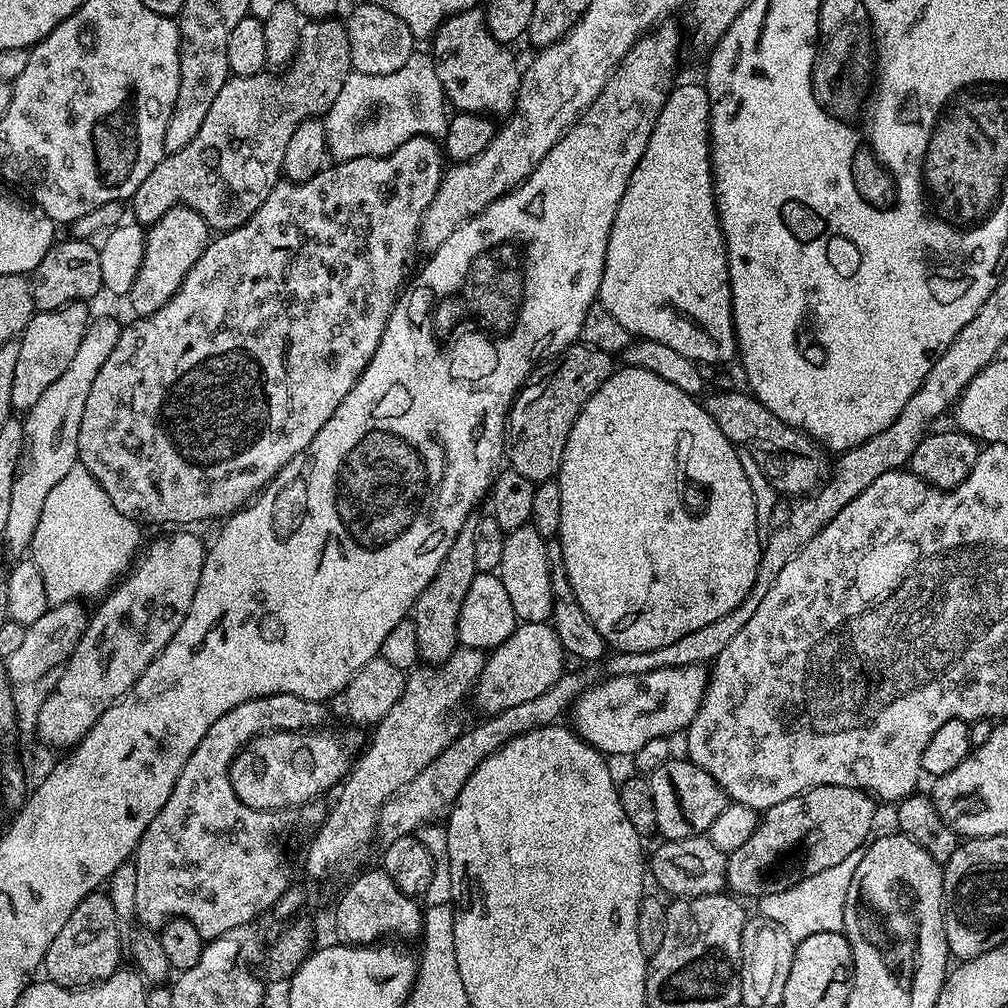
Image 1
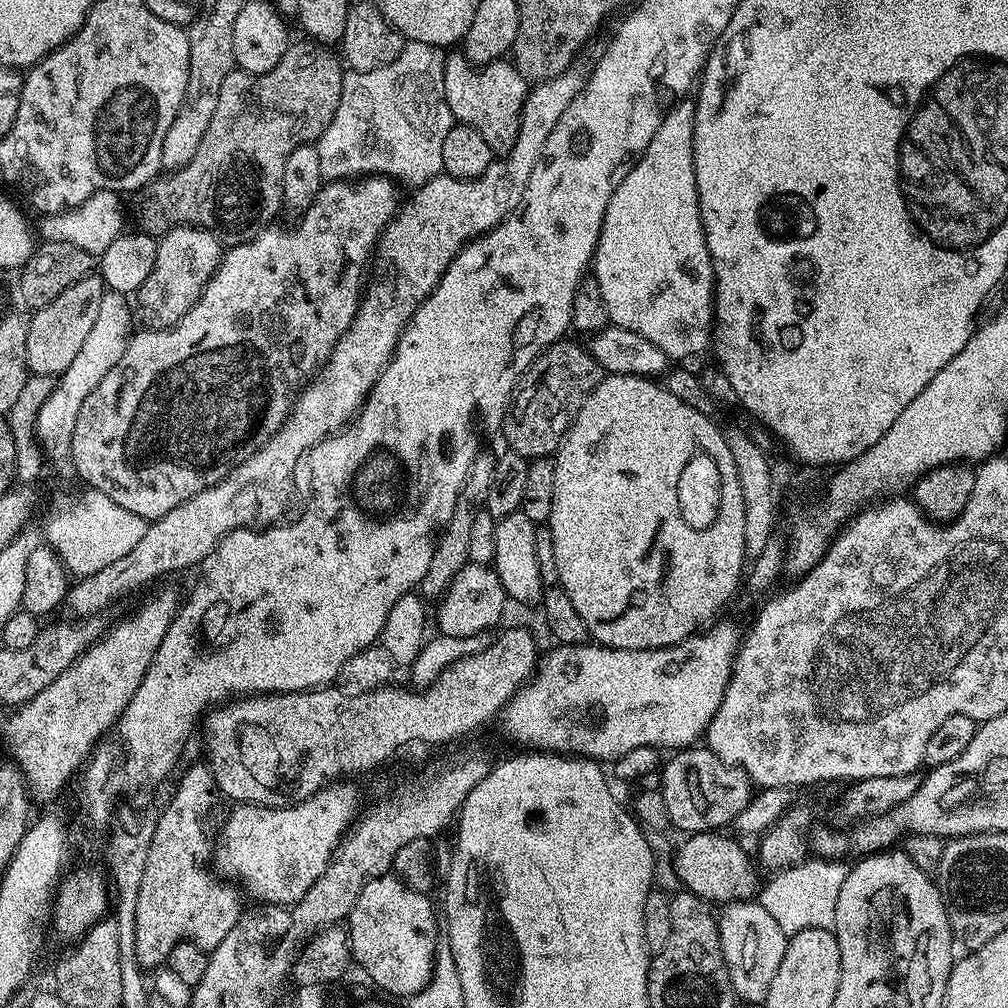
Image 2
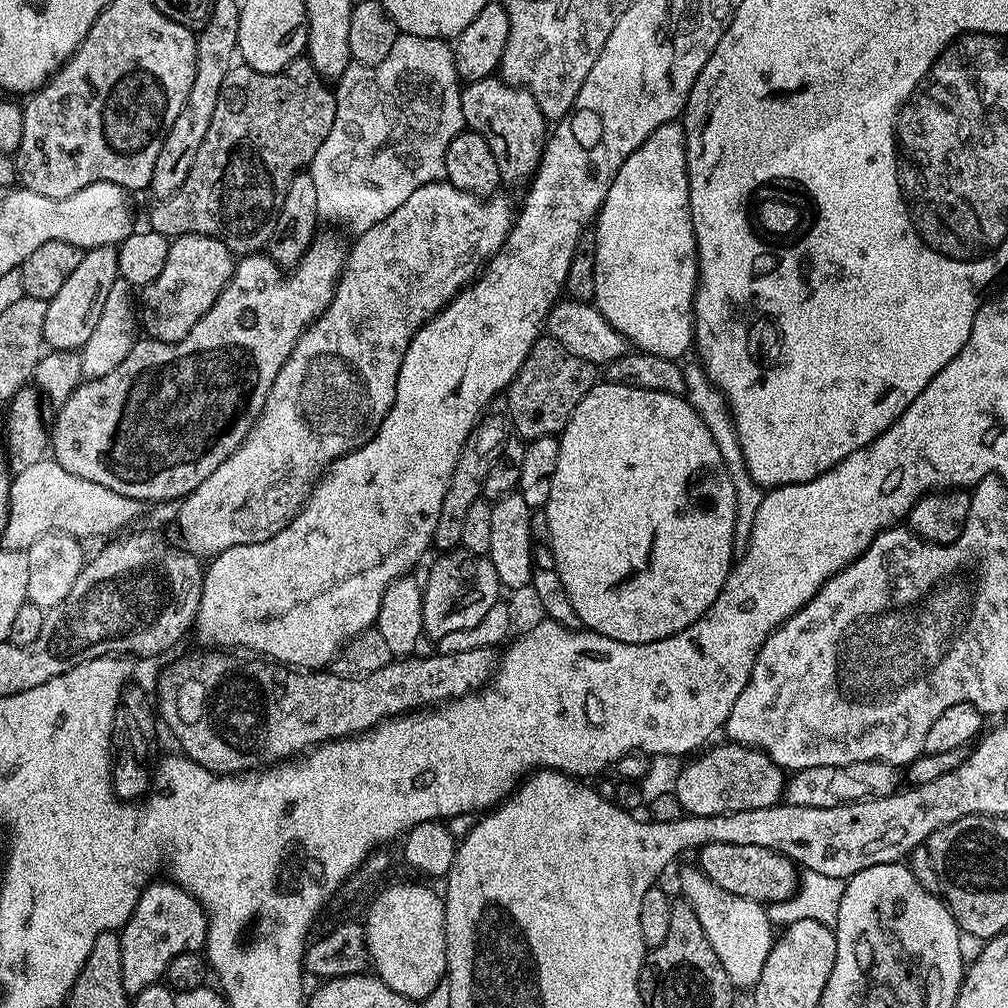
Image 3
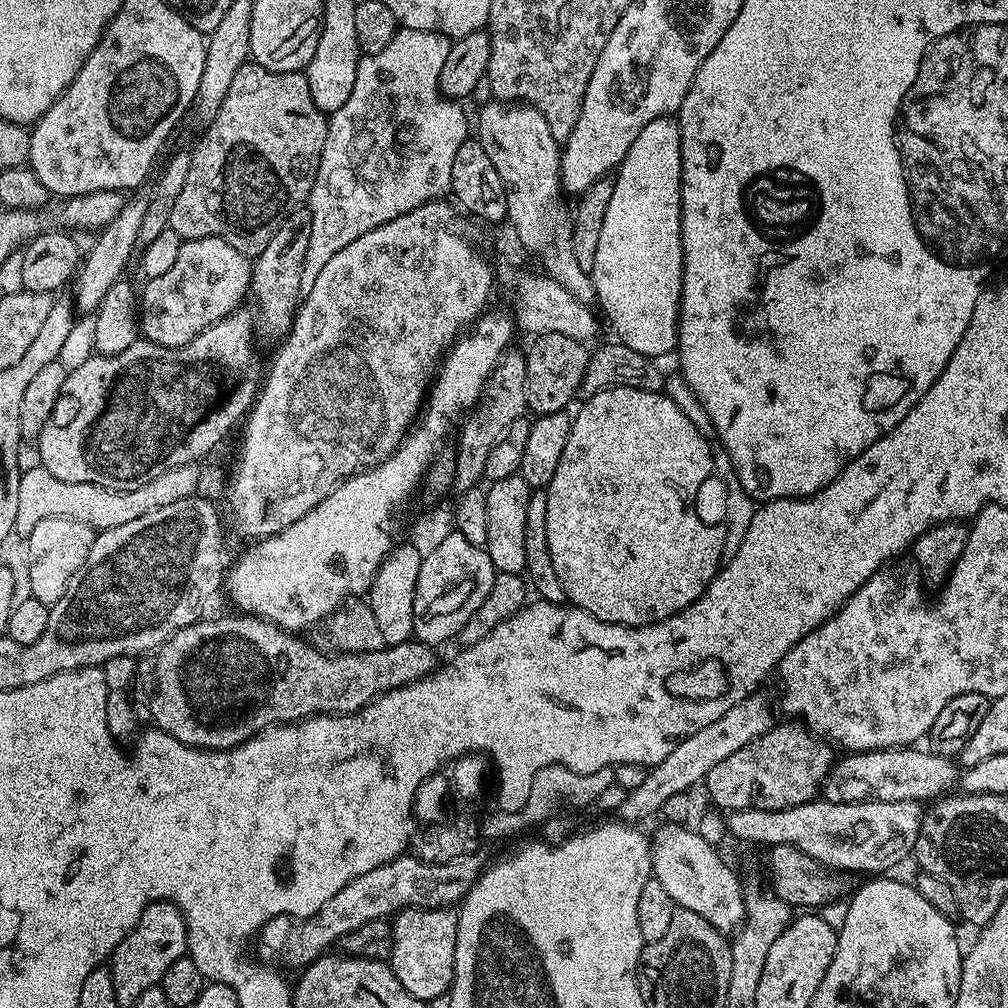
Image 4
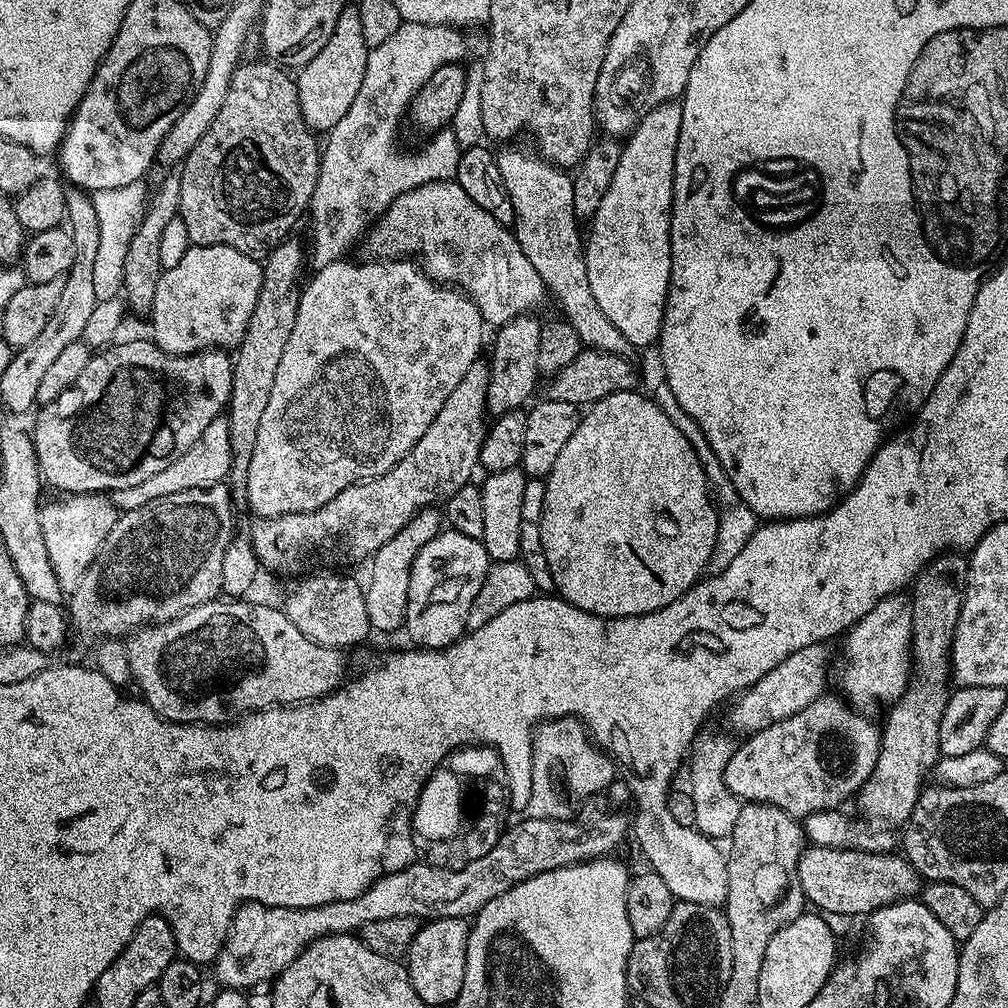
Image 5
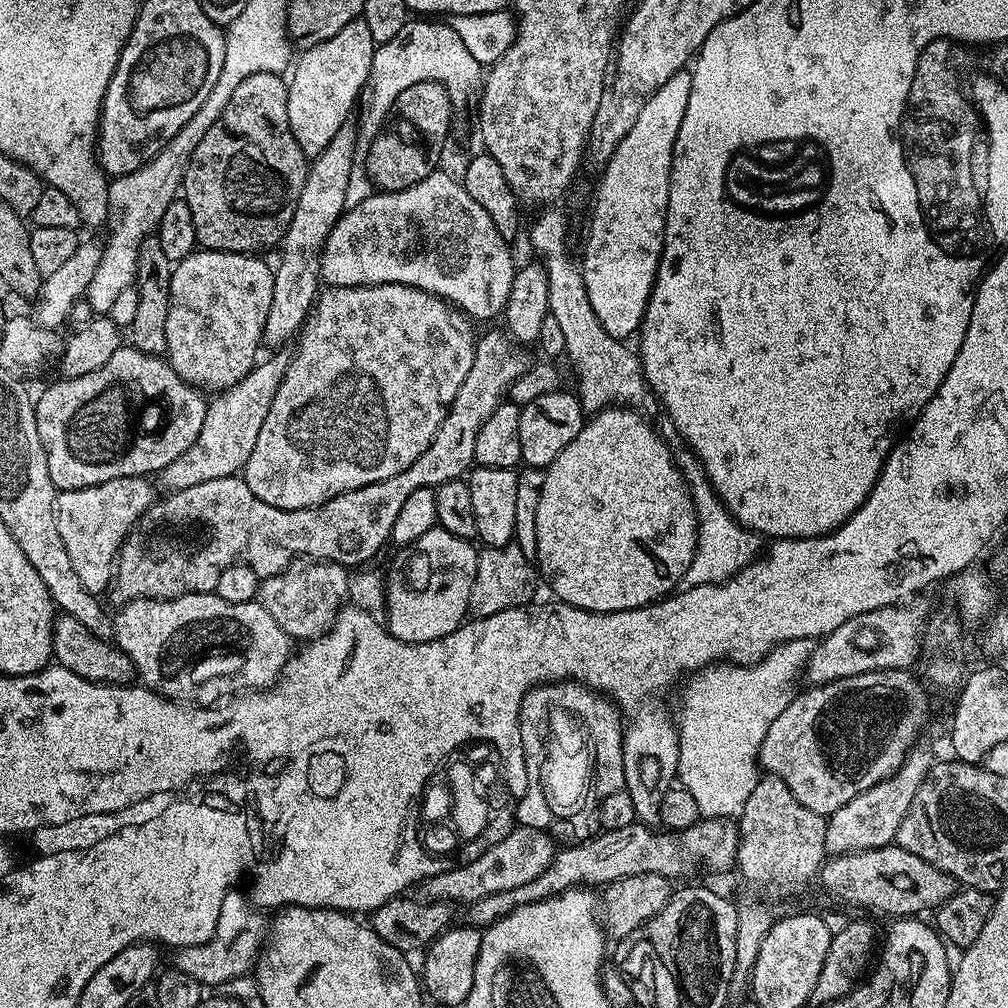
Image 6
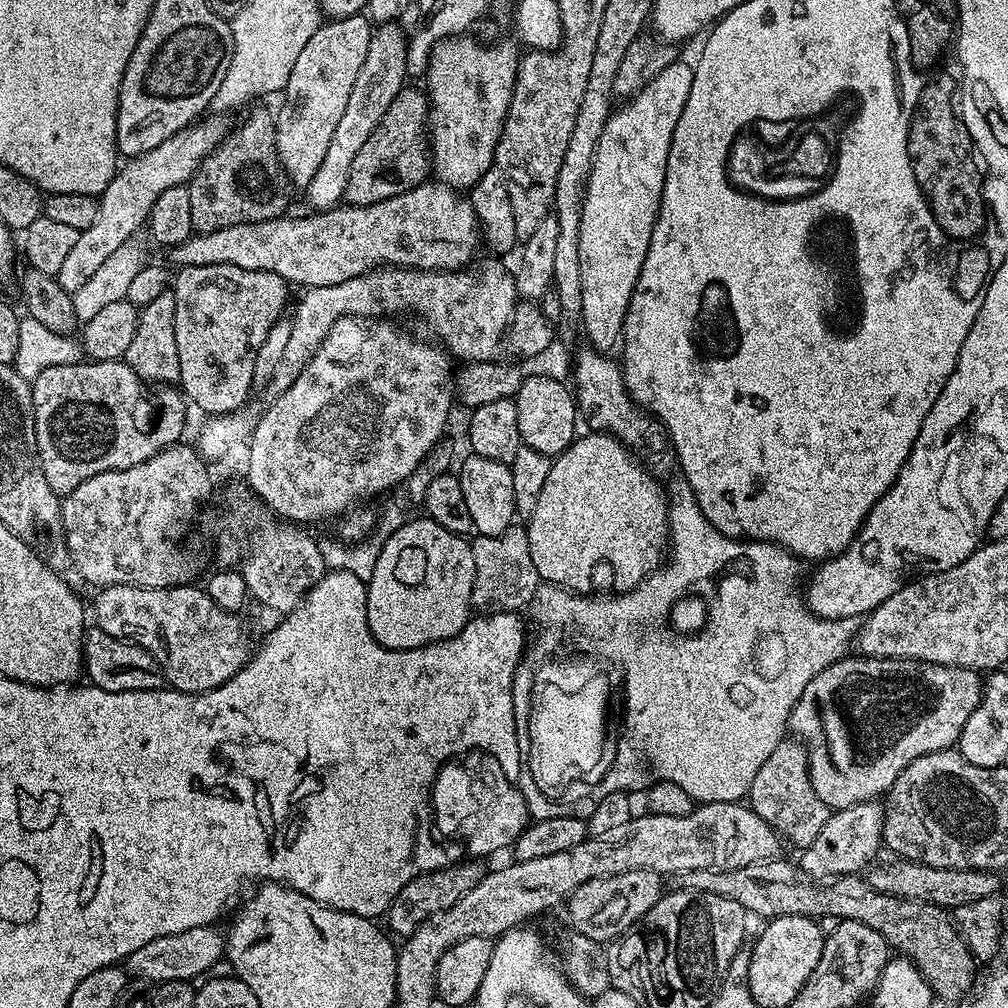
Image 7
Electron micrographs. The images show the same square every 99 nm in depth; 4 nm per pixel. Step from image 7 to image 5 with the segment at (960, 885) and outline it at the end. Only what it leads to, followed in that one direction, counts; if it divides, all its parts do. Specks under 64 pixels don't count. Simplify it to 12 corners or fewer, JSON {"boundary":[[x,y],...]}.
{"boundary":[[808,846],[796,877],[821,913],[864,918],[922,888],[895,851]]}

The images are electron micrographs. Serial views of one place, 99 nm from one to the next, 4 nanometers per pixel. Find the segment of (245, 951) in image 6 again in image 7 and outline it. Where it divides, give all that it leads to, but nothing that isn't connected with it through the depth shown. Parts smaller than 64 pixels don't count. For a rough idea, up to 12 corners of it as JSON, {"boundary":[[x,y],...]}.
{"boundary":[[216,926],[156,936],[128,955],[129,977],[195,981],[226,956]]}

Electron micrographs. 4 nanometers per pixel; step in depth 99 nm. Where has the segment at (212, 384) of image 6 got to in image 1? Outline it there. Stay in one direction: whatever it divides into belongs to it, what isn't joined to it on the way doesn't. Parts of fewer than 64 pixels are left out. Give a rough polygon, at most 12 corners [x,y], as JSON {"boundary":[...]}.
{"boundary":[[183,206],[145,235],[126,295],[135,315],[162,310],[209,243],[207,222]]}

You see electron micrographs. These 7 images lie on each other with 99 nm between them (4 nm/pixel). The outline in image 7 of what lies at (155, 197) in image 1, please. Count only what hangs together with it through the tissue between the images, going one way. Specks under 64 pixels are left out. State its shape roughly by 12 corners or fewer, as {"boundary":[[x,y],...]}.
{"boundary":[[254,109],[186,187],[197,233],[284,216],[273,113]]}

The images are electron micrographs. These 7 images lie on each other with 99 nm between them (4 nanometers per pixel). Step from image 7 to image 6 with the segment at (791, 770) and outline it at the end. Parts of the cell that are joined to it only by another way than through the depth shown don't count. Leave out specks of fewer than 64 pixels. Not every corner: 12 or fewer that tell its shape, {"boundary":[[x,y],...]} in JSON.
{"boundary":[[761,775],[738,817],[735,867],[784,896],[819,873],[825,817]]}

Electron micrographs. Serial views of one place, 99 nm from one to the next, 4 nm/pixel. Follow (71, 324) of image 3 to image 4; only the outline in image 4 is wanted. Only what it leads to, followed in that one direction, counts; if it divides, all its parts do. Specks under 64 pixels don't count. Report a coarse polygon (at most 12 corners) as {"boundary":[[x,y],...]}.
{"boundary":[[151,191],[99,229],[74,277],[74,308],[95,314],[125,274]]}

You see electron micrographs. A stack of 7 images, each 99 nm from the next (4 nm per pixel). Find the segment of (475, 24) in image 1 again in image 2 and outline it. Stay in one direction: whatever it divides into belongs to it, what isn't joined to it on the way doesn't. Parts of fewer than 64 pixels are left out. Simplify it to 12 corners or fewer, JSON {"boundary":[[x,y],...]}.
{"boundary":[[502,59],[444,62],[453,121],[493,153],[518,138],[529,81]]}

